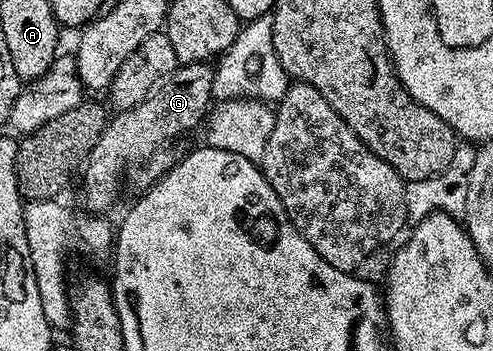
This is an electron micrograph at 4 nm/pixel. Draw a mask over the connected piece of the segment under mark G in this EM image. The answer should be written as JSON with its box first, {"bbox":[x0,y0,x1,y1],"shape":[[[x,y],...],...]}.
{"bbox":[81,63,214,213],"shape":[[[187,63],[178,66],[175,73],[171,73],[169,79],[165,79],[152,93],[139,105],[135,105],[126,111],[118,111],[106,123],[99,141],[93,146],[87,156],[87,162],[84,164],[83,172],[85,176],[81,179],[81,199],[85,202],[85,207],[89,213],[105,213],[109,206],[117,199],[117,194],[121,191],[121,174],[128,167],[136,168],[153,158],[162,150],[164,143],[169,143],[172,139],[177,139],[180,135],[185,135],[197,122],[206,118],[211,104],[214,102],[212,91],[214,64],[207,63]]]}

